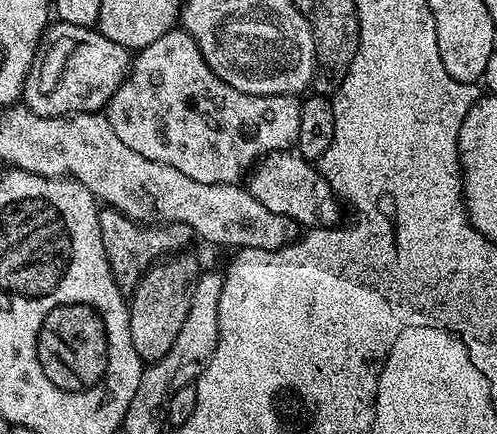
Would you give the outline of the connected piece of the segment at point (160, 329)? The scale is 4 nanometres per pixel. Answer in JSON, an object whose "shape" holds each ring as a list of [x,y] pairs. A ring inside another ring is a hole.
{"shape":[[[192,252],[173,254],[157,261],[148,270],[130,294],[130,340],[134,344],[134,352],[138,352],[141,363],[151,364],[162,360],[166,352],[170,352],[178,332],[182,332],[182,324],[186,324],[186,316],[190,312],[192,287],[200,279],[202,267],[196,263]]]}

